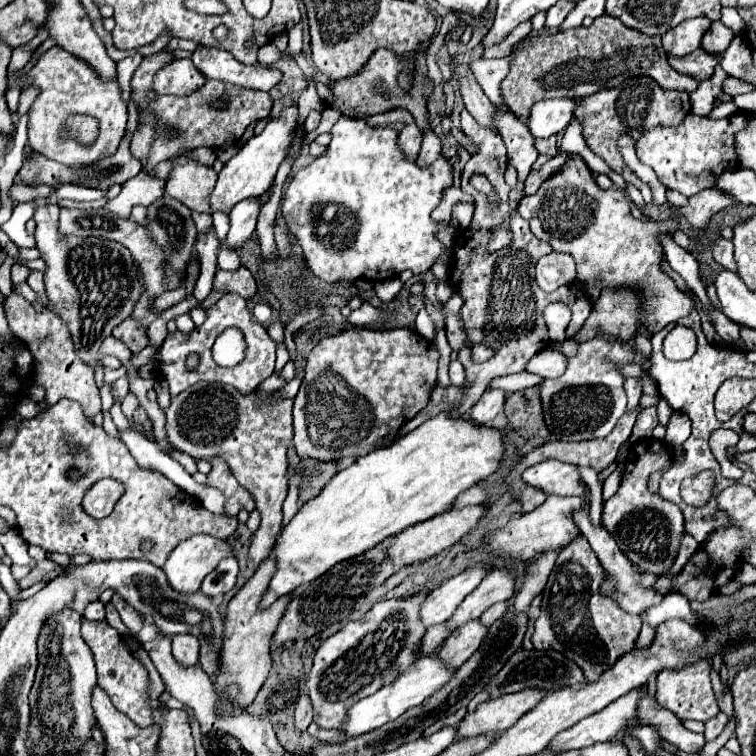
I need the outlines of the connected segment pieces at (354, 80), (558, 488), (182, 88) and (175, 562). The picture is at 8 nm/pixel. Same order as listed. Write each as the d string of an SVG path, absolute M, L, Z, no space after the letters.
M376 50L368 64L364 64L364 68L360 72L356 72L356 76L350 76L350 78L344 78L344 80L336 80L336 82L328 82L328 88L332 90L332 102L330 102L330 108L342 112L342 116L374 116L374 114L382 114L382 112L388 112L388 110L396 110L396 108L402 108L402 110L408 110L418 128L422 130L424 134L424 140L422 140L422 148L420 148L420 154L418 154L418 165L420 167L427 166L428 162L434 162L436 156L440 156L440 150L442 150L442 142L440 138L430 130L428 126L428 108L426 108L426 102L432 94L432 80L428 76L420 76L416 72L416 68L412 70L410 74L410 88L408 90L402 90L398 86L398 74L406 68L406 62L394 54L392 50Z
M544 460L522 472L522 480L546 494L556 496L584 496L584 486L580 484L580 474L574 464Z
M174 60L166 68L162 68L154 78L154 90L158 94L170 96L188 96L196 92L196 88L202 88L204 84L206 78L200 76L192 60Z
M196 534L180 542L162 566L168 584L180 594L192 594L200 590L202 580L210 574L224 556L230 556L232 548L226 540Z

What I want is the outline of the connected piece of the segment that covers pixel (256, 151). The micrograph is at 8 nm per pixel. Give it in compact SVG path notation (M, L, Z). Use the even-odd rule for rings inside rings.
M290 106L290 108L282 110L282 118L268 122L260 136L252 136L238 150L238 154L232 156L224 164L224 168L218 174L218 182L212 190L212 198L210 198L210 212L212 214L214 212L230 212L238 202L260 198L262 194L268 192L268 188L274 182L274 176L276 176L276 170L278 170L280 162L286 158L286 148L290 146L292 134L296 130L296 118L298 118L298 108L296 106Z

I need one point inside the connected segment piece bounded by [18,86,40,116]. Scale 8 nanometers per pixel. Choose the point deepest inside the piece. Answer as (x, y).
(29, 95)

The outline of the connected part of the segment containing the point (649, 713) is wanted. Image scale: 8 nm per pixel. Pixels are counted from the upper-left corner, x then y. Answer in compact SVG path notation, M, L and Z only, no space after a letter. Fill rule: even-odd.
M644 692L644 700L640 700L640 712L636 714L636 720L642 726L654 726L660 732L660 738L674 744L678 750L684 752L700 752L706 744L702 734L686 730L680 720L668 712L664 706L656 704L654 696Z

